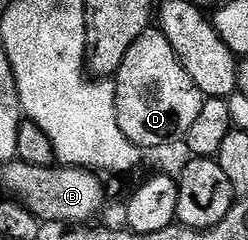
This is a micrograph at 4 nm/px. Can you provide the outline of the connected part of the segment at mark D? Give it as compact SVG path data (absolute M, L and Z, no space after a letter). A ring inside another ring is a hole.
M154 27L128 47L128 55L120 63L113 86L120 131L143 151L174 145L177 141L179 144L188 135L188 127L200 116L204 100L188 71L184 71L176 51L172 51L172 43Z

